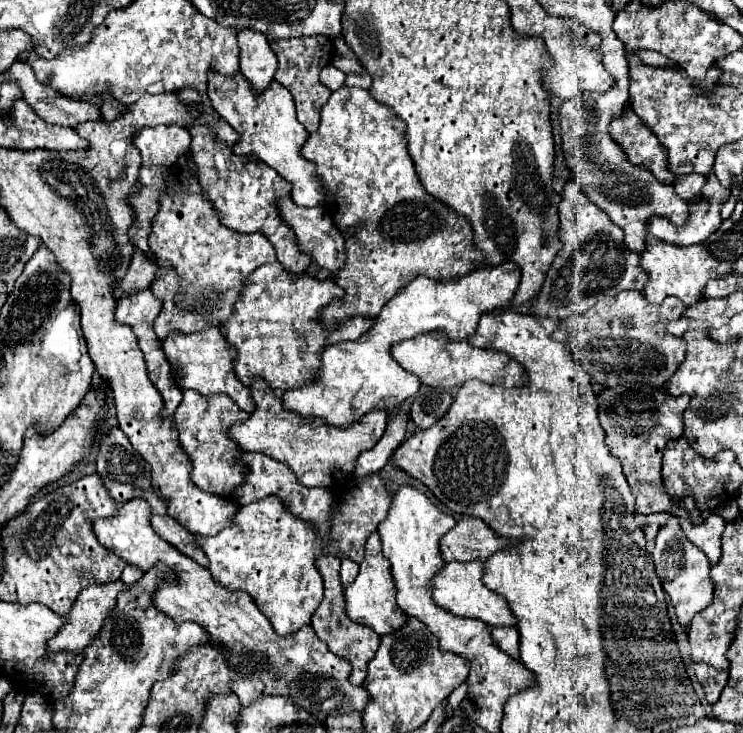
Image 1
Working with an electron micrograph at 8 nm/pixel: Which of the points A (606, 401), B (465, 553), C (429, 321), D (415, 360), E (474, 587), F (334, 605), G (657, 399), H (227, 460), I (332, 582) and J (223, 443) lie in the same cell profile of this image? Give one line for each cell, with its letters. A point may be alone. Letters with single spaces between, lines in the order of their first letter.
A G
B
C
D
E
F I
H J

